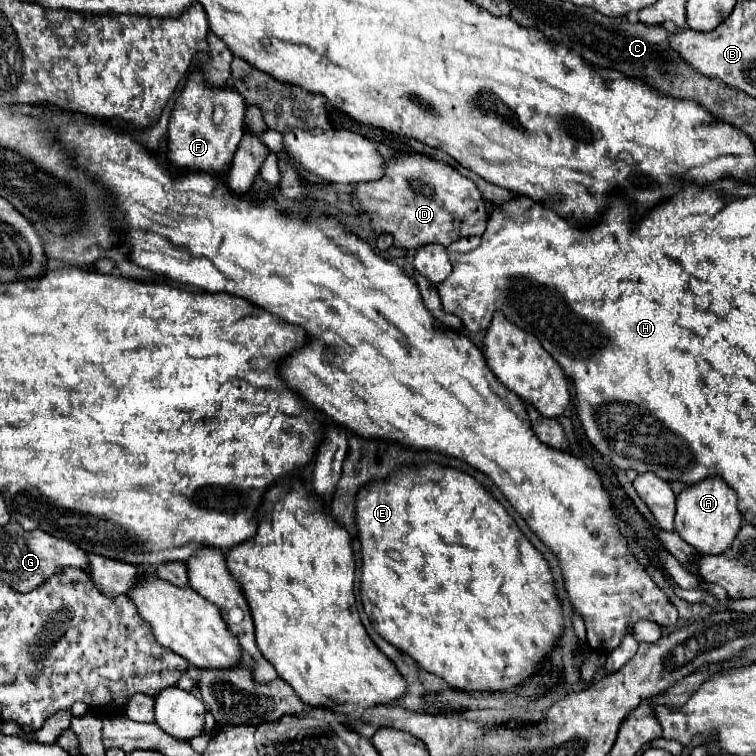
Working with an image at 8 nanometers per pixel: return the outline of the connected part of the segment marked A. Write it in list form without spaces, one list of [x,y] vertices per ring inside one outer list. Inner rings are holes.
[[[705,478],[697,484],[687,486],[677,496],[677,514],[675,514],[675,532],[691,544],[699,554],[721,554],[725,552],[733,538],[739,532],[743,518],[737,510],[735,492],[721,478]]]

